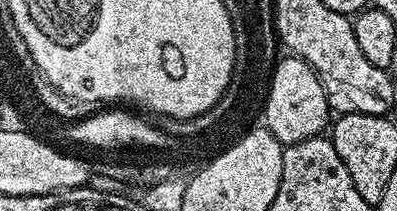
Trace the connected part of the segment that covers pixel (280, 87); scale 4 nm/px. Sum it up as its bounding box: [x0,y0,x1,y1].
[264,58,332,145]

